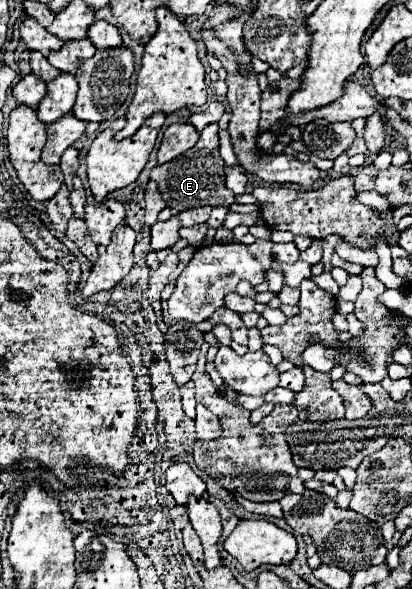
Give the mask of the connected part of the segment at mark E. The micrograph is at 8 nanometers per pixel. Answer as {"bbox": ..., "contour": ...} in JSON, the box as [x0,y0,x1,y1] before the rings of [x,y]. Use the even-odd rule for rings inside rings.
{"bbox":[151,123,235,213],"contour":[[[217,123],[205,127],[201,131],[199,141],[195,143],[193,149],[189,149],[189,153],[183,153],[181,157],[177,157],[169,163],[157,165],[151,171],[151,179],[157,181],[163,201],[175,213],[185,211],[189,207],[201,207],[201,205],[211,205],[211,207],[225,205],[225,207],[229,207],[233,203],[231,199],[235,195],[225,187],[225,161],[219,155],[219,135],[217,133],[219,133]],[[217,199],[221,199],[221,203]],[[223,201],[229,201],[229,203],[223,203]]]}

